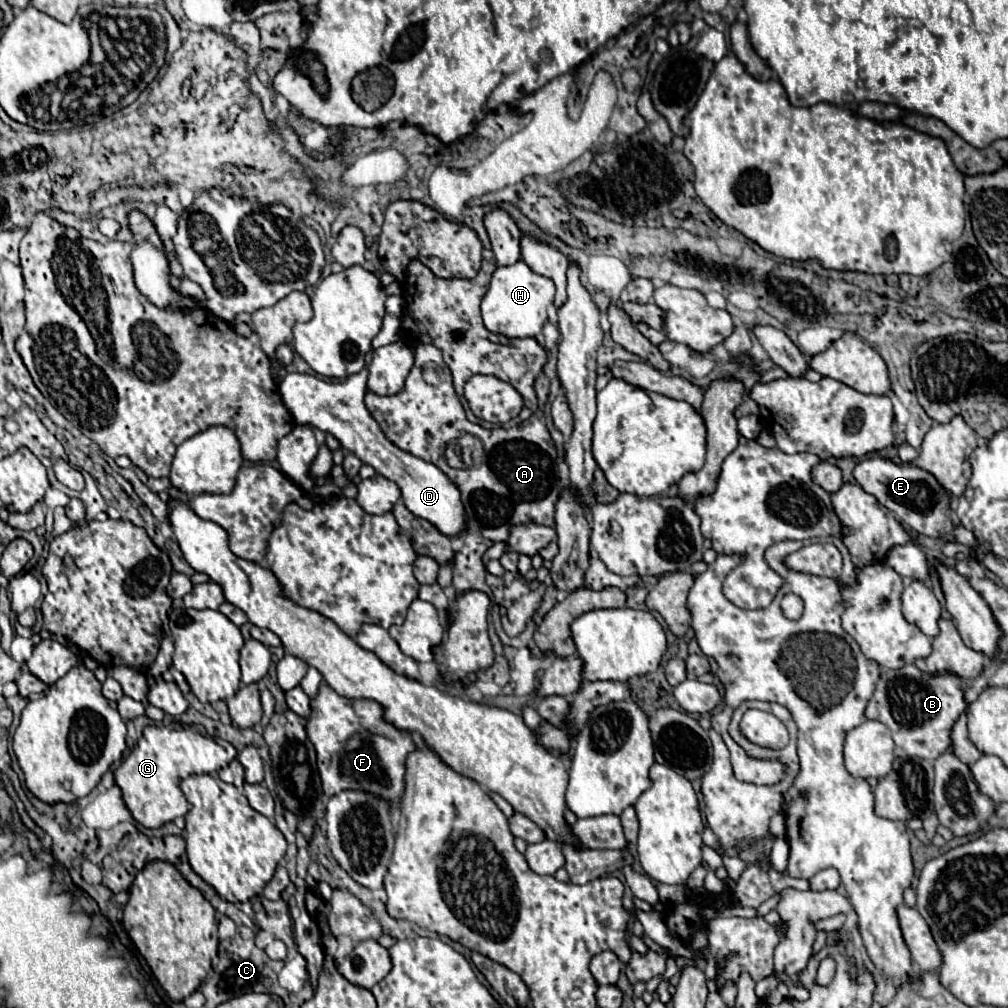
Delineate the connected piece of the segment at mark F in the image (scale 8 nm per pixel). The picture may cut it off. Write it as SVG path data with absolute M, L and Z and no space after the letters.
M325 681L319 695L311 699L311 717L307 735L317 751L317 767L323 793L327 797L339 791L365 791L395 807L405 791L405 759L415 751L411 735L383 721L381 705L375 701L353 701L337 695Z

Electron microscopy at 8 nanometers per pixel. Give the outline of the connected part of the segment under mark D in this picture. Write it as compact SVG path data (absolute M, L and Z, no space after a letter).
M367 369L353 377L347 377L341 383L325 383L313 375L287 373L279 383L279 393L285 407L299 425L311 425L319 431L331 433L345 451L357 455L365 465L371 465L377 473L393 481L401 489L401 499L405 507L413 515L433 521L433 525L437 525L437 529L441 529L441 533L449 537L461 533L465 529L465 515L461 509L459 489L447 479L447 475L439 467L397 449L381 433L381 427L371 417L363 401L367 391L365 383Z

